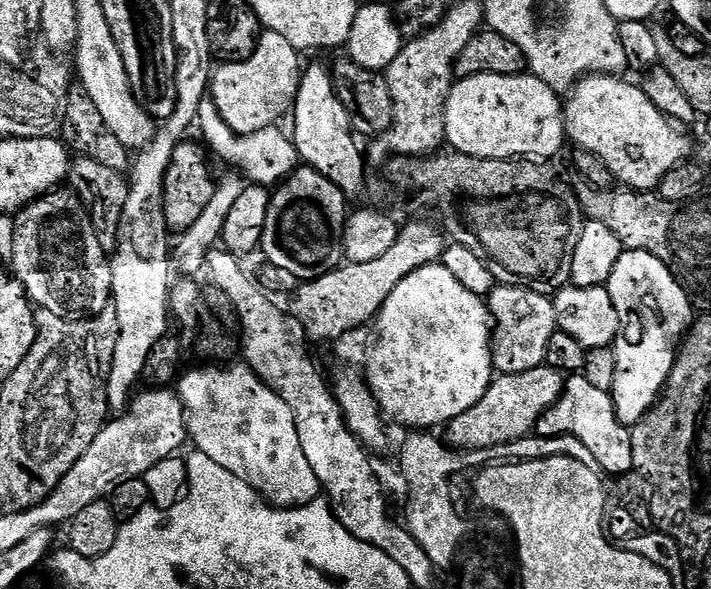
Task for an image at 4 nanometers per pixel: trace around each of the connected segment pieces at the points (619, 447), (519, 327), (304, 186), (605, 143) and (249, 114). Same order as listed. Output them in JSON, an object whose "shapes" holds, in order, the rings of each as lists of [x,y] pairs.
{"shapes":[[[[572,374],[565,379],[564,393],[538,418],[534,429],[537,436],[573,436],[594,454],[594,465],[601,473],[609,472],[612,478],[625,476],[634,469],[632,428],[616,417],[616,404],[611,395],[586,382],[582,374]]],[[[497,285],[486,298],[493,319],[492,364],[504,375],[522,373],[544,364],[547,343],[556,331],[570,334],[570,338],[589,348],[610,348],[621,335],[620,319],[614,310],[607,287],[560,289],[553,300],[525,288]]],[[[300,166],[271,193],[269,212],[266,214],[264,233],[261,235],[259,247],[264,250],[264,260],[278,266],[285,277],[296,279],[296,282],[307,282],[322,278],[322,274],[330,274],[345,263],[344,231],[350,215],[349,197],[330,178],[318,174],[318,170]]],[[[589,74],[580,80],[563,105],[564,130],[577,149],[597,158],[623,187],[650,192],[659,189],[662,178],[676,164],[693,155],[692,140],[646,98],[639,83],[627,84],[622,79],[619,75]]],[[[265,31],[260,37],[260,44],[256,53],[244,60],[241,64],[221,63],[213,71],[210,85],[210,97],[216,104],[218,114],[225,120],[230,130],[238,135],[254,134],[255,131],[264,127],[279,125],[284,115],[293,111],[296,95],[300,89],[300,77],[302,75],[301,53],[296,51],[296,45],[291,40],[282,38],[282,34],[274,34]]]]}

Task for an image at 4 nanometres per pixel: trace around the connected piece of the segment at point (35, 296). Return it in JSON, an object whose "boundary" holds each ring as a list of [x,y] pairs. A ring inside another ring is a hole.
{"boundary":[[[60,186],[53,191],[48,191],[44,195],[33,200],[31,204],[25,205],[23,209],[15,213],[16,229],[12,232],[12,268],[16,279],[22,282],[22,286],[28,292],[29,301],[37,309],[54,314],[63,320],[89,320],[91,316],[98,315],[102,310],[110,307],[112,298],[112,265],[110,263],[109,253],[102,250],[102,242],[98,242],[98,234],[92,225],[92,218],[88,214],[88,209],[84,207],[80,200],[80,195],[72,191],[71,187]]]}

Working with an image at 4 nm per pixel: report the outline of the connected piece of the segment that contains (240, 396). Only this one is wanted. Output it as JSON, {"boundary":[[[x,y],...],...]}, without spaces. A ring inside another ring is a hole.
{"boundary":[[[232,362],[227,366],[192,366],[186,372],[179,377],[178,395],[184,407],[188,436],[191,443],[192,440],[196,443],[195,451],[218,462],[222,470],[230,470],[230,474],[242,477],[273,508],[301,508],[321,499],[318,474],[314,474],[310,462],[306,462],[306,454],[302,454],[302,442],[298,442],[298,426],[294,426],[290,406],[286,406],[286,402],[282,402],[274,390],[267,388],[247,364]]]}

